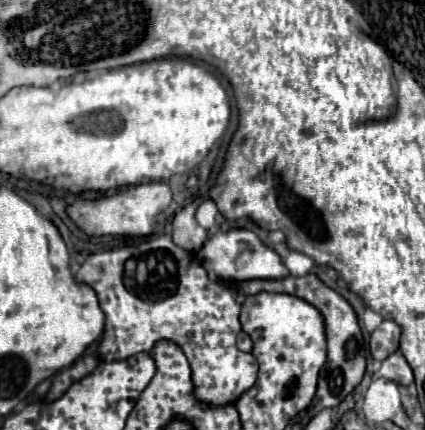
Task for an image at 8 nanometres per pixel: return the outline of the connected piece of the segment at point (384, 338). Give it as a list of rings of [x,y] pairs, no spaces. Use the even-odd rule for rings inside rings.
[[[384,320],[370,336],[370,354],[374,360],[384,360],[388,354],[398,350],[400,326],[392,320]]]

